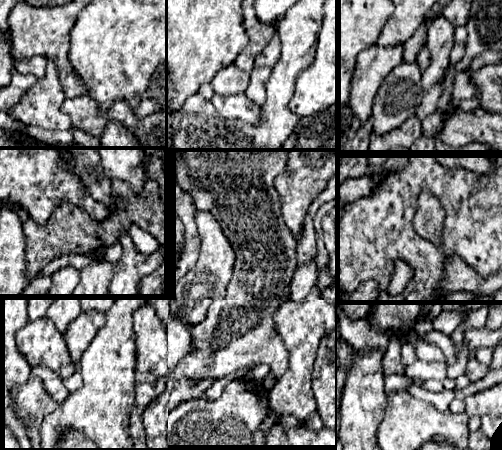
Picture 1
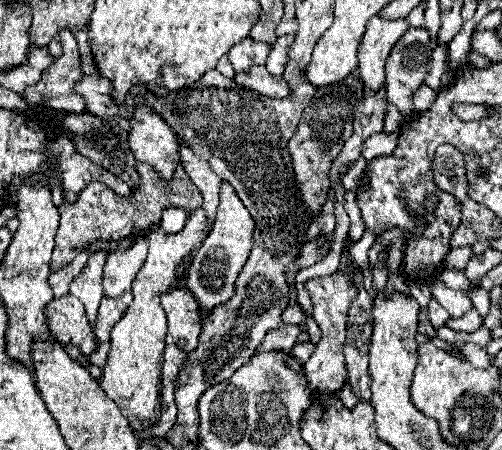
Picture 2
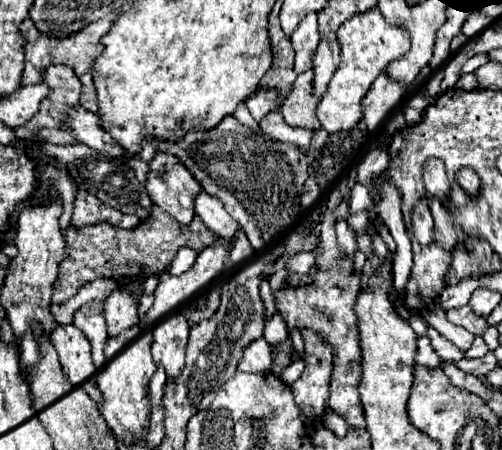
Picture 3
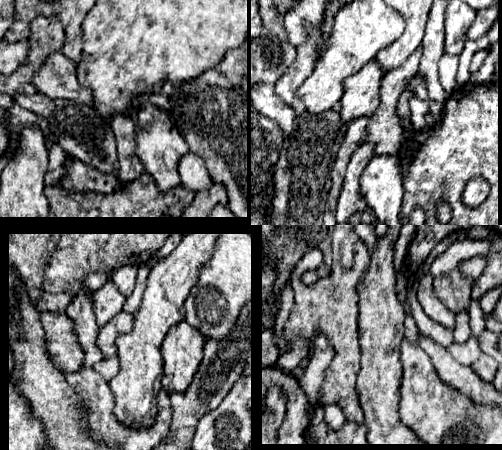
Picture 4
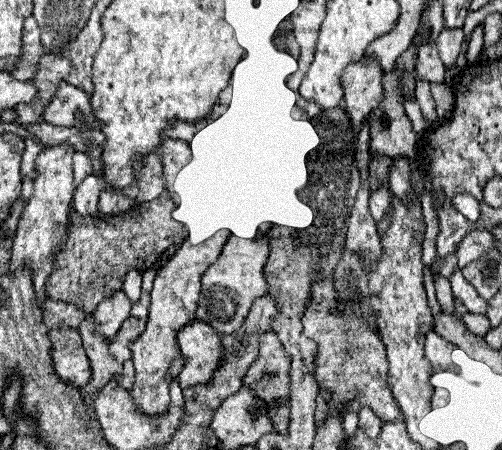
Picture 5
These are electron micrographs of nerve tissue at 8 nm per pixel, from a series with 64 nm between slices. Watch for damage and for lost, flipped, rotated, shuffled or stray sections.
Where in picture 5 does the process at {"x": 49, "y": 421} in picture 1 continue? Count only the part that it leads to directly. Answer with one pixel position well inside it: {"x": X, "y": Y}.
{"x": 176, "y": 291}

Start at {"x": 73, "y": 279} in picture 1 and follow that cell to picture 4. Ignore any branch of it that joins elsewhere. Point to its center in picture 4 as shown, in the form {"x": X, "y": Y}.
{"x": 86, "y": 329}

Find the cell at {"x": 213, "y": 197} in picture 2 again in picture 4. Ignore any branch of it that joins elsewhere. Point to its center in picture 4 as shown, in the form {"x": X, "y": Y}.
{"x": 192, "y": 172}

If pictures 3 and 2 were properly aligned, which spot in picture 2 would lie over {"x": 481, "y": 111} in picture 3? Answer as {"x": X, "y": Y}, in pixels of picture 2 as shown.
{"x": 494, "y": 93}

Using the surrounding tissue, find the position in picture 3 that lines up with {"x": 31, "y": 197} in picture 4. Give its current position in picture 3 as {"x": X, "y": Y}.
{"x": 47, "y": 234}

